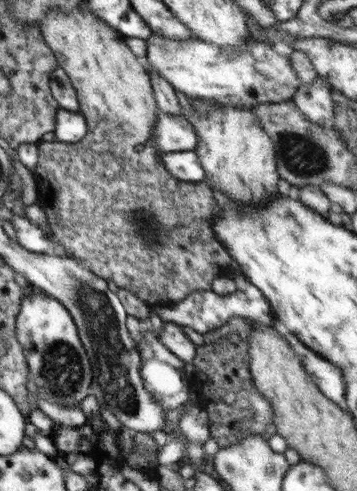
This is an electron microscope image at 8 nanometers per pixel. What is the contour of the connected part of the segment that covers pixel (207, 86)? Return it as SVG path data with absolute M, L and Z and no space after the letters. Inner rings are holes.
M152 33L146 42L149 67L187 98L244 108L291 100L301 86L289 59L275 52L273 46L252 38L245 41L241 51L223 51L199 39L177 40L157 33Z

